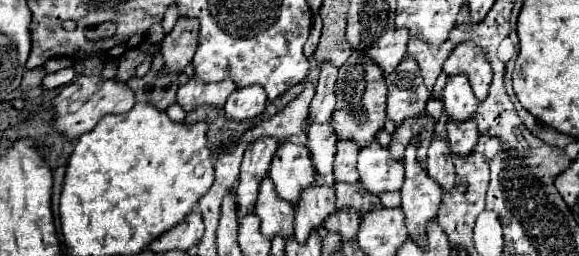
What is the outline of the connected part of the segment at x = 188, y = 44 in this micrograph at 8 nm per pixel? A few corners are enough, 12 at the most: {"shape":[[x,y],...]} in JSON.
{"shape":[[179,18],[161,42],[167,72],[181,72],[197,50],[199,22]]}

